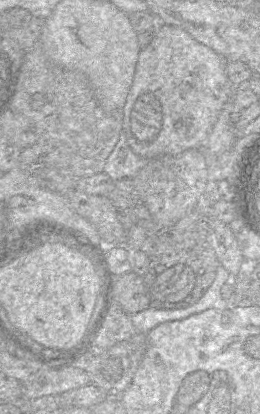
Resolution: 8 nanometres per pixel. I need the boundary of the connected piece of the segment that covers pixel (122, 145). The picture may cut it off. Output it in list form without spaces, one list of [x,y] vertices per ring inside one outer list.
[[[122,123],[120,137],[106,160],[103,172],[113,180],[135,178],[148,161],[131,150]]]

